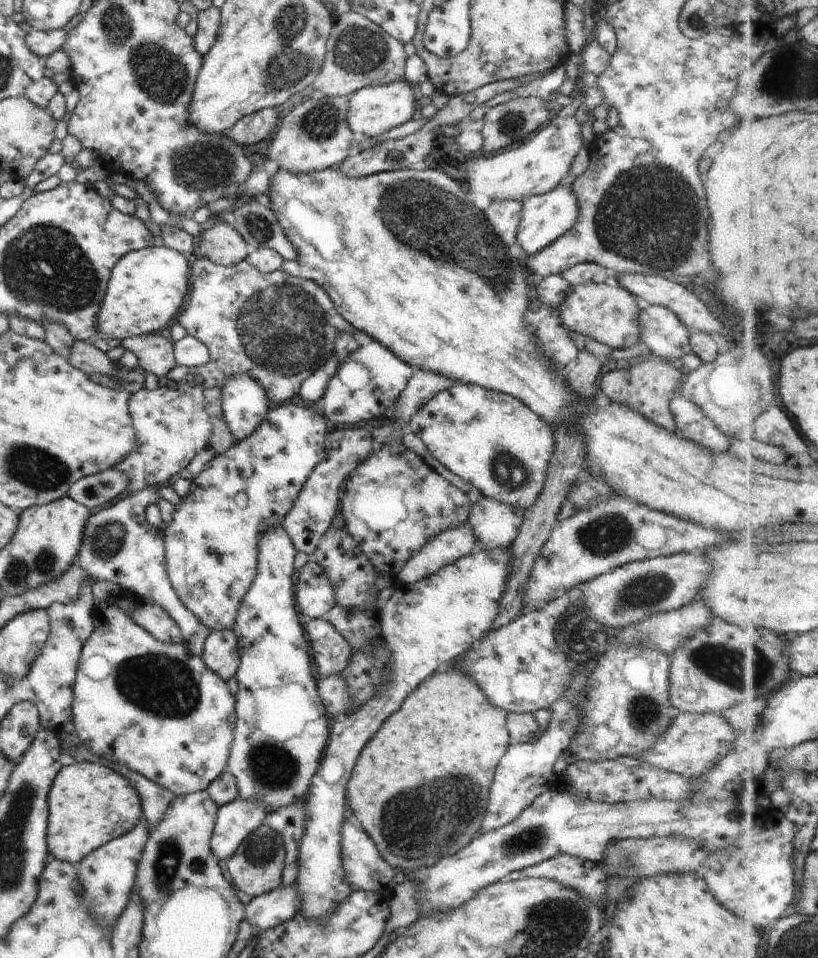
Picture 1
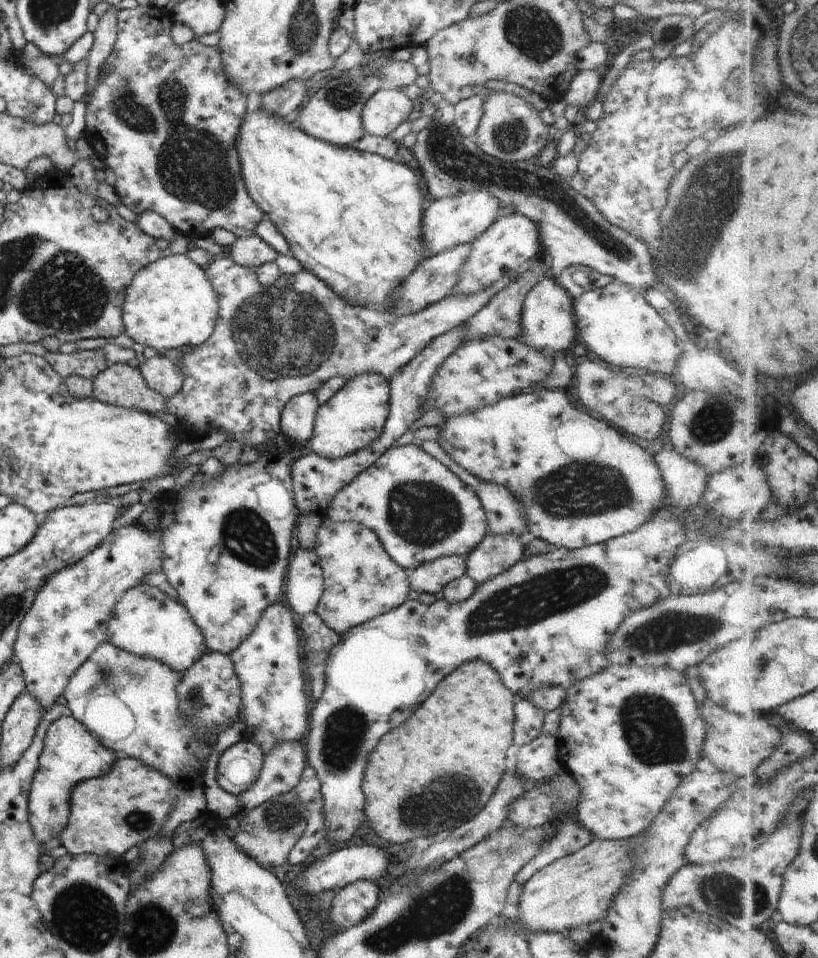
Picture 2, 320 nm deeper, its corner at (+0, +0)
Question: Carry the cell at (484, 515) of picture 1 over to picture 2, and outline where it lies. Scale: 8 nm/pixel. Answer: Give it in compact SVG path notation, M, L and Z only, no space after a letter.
M489 534L466 556L466 575L477 584L494 577L494 571L503 571L521 560L527 539L513 535Z

